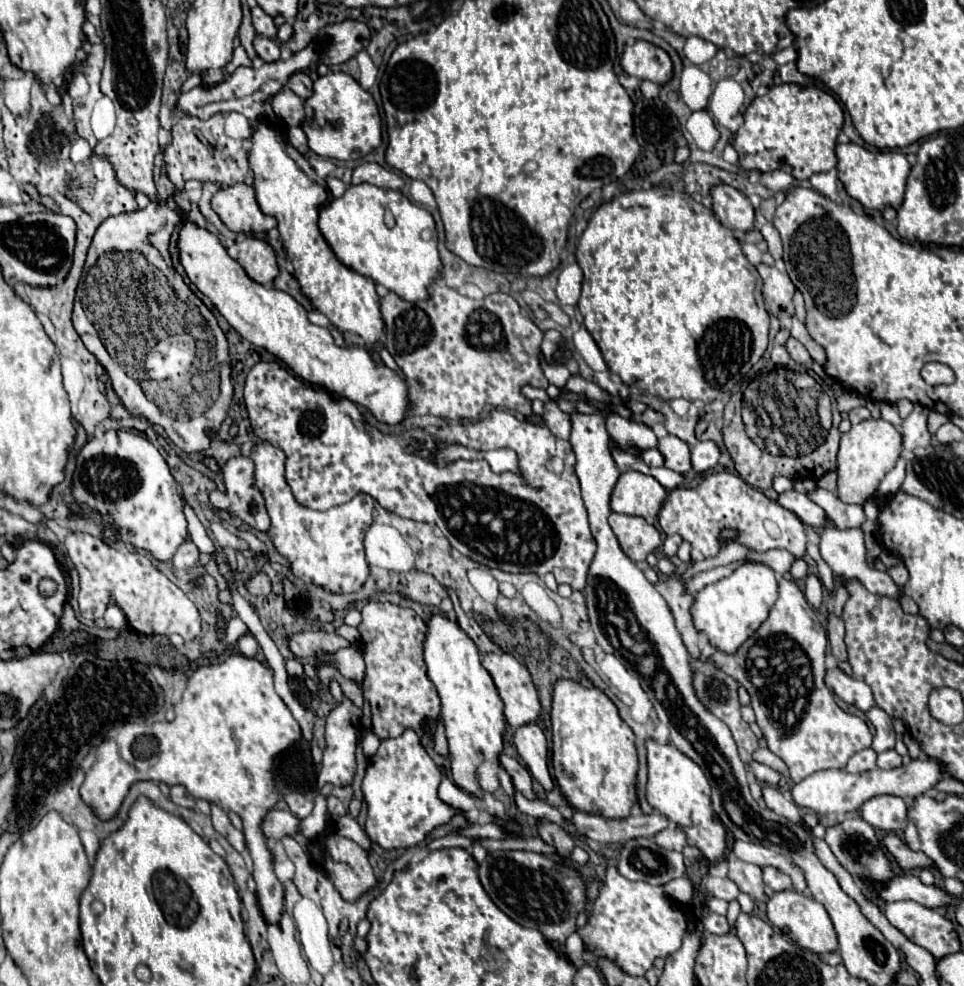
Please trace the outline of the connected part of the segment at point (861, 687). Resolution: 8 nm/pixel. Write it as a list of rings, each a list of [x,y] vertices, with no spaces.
[[[840,667],[826,669],[826,685],[832,689],[834,695],[838,695],[842,701],[856,705],[862,711],[868,711],[868,707],[874,705],[872,691],[864,681],[848,677]]]

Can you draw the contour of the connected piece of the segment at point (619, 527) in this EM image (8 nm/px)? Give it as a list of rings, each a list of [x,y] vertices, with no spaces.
[[[622,513],[610,515],[610,527],[620,541],[622,551],[632,561],[644,561],[648,553],[662,545],[660,531],[644,517],[630,517]]]

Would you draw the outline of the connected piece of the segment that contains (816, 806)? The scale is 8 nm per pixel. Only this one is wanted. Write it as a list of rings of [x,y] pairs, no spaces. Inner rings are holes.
[[[920,757],[906,767],[896,767],[892,771],[882,771],[882,769],[872,769],[864,771],[858,775],[852,775],[848,771],[840,769],[828,769],[828,771],[816,771],[808,775],[804,781],[796,783],[792,787],[792,799],[806,809],[812,809],[818,815],[828,815],[828,813],[838,813],[846,815],[852,811],[858,811],[860,805],[876,795],[896,795],[902,799],[916,799],[924,793],[928,793],[940,779],[946,775],[940,775],[940,767],[932,763],[928,757]]]

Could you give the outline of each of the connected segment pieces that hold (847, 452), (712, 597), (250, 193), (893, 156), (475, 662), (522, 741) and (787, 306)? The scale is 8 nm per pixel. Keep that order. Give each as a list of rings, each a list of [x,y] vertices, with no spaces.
[[[866,419],[852,425],[848,433],[842,433],[838,451],[838,497],[844,503],[864,505],[874,497],[876,485],[896,465],[902,451],[902,433],[884,419]]]
[[[744,561],[734,569],[730,577],[724,577],[712,585],[706,585],[694,599],[692,617],[698,631],[704,631],[714,647],[724,653],[734,653],[754,631],[764,623],[768,611],[776,603],[778,581],[774,571],[756,561]]]
[[[244,183],[220,189],[212,197],[212,209],[230,231],[268,233],[272,227],[276,227],[276,219],[260,211],[254,189]]]
[[[846,143],[836,147],[838,157],[838,177],[844,183],[850,197],[858,199],[868,209],[884,211],[886,207],[898,209],[904,201],[906,177],[910,173],[910,163],[902,151],[868,151],[862,145]]]
[[[434,613],[428,621],[428,631],[424,637],[424,661],[428,667],[428,677],[436,685],[440,701],[442,701],[442,719],[446,725],[446,737],[448,737],[448,745],[450,745],[450,757],[452,757],[450,771],[452,771],[454,783],[460,789],[480,797],[486,803],[486,809],[490,815],[504,817],[504,819],[514,817],[516,805],[512,799],[512,791],[514,791],[512,781],[510,781],[508,773],[504,769],[500,769],[498,763],[494,763],[494,757],[498,757],[502,751],[502,733],[506,729],[506,719],[504,719],[500,695],[496,691],[496,685],[492,683],[490,673],[482,667],[480,651],[478,651],[476,643],[466,635],[466,631],[456,621],[450,621],[442,613]]]
[[[528,723],[520,727],[514,735],[514,745],[526,763],[530,775],[546,789],[554,789],[554,781],[548,771],[548,745],[542,729],[536,723]]]
[[[762,263],[756,269],[758,269],[758,273],[764,281],[762,295],[764,295],[768,313],[772,313],[778,319],[784,319],[784,313],[794,315],[792,295],[796,291],[796,287],[792,285],[790,277],[782,271],[778,271],[776,267],[768,267],[768,265],[762,265]]]

